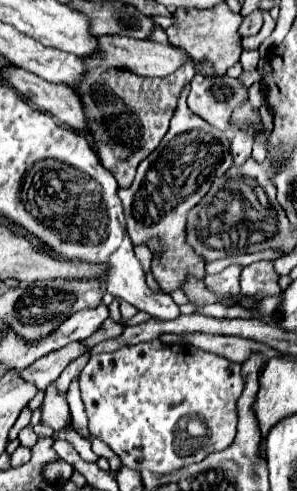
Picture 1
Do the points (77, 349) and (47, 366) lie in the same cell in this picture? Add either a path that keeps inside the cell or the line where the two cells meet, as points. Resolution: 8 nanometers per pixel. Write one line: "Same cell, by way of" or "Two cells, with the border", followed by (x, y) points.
Same cell, by way of (61, 357)

